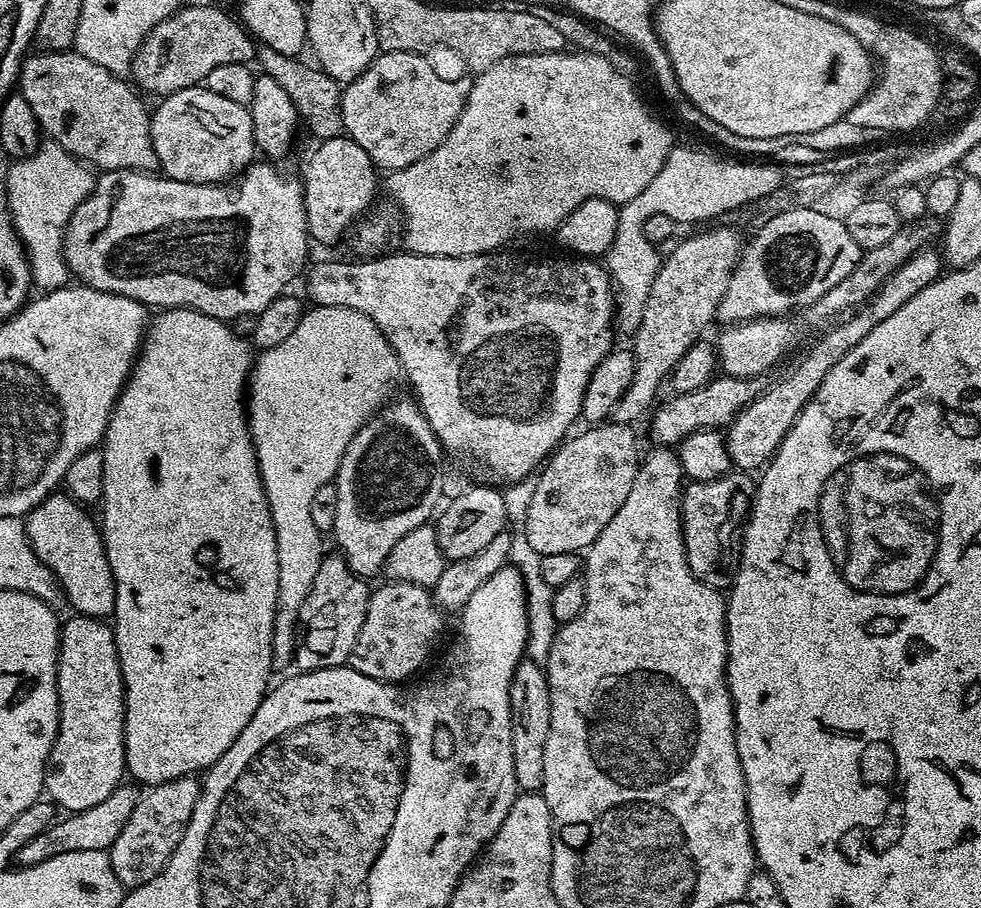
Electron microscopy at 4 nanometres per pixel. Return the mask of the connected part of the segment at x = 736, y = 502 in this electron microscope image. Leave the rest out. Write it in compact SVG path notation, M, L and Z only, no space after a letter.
M733 470L722 478L691 481L680 498L680 525L686 562L694 578L714 589L727 589L736 577L744 525L756 494L756 485L757 481L749 473Z

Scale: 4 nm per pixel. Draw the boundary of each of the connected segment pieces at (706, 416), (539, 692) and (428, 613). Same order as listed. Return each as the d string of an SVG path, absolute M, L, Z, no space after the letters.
M720 374L698 390L673 395L672 400L666 401L664 405L661 403L651 413L652 436L656 439L655 443L660 446L676 446L684 437L697 432L700 428L727 429L735 416L761 391L760 383L761 381L756 378Z
M527 658L514 670L510 686L512 707L512 745L514 746L514 778L521 793L540 792L544 786L546 738L550 738L550 686L547 671Z
M384 582L377 592L375 589L368 597L366 618L362 618L362 630L358 630L358 642L354 642L348 664L358 670L358 674L366 674L366 678L411 681L415 677L412 675L427 662L432 643L444 628L443 618L429 589L417 584Z

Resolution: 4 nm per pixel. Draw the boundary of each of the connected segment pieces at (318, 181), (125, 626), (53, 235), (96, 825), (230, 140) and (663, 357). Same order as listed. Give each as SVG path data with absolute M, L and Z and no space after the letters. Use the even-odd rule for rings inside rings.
M347 134L320 140L316 145L304 164L302 175L308 235L315 243L317 240L320 244L332 244L369 211L367 208L376 196L378 169L370 154L366 154L366 150L362 150L362 146Z
M165 308L157 311L151 317L145 331L144 342L140 346L140 354L136 358L136 363L133 364L131 372L128 373L128 380L125 382L124 387L121 388L120 396L116 399L116 405L112 411L111 418L108 419L108 429L104 431L104 439L102 441L102 451L104 453L104 494L102 497L104 524L102 520L102 535L106 558L110 562L110 570L116 583L114 631L116 634L116 649L120 659L120 669L122 670L122 682L124 683L124 762L127 775L131 779L133 776L134 779L141 780L144 786L165 784L171 780L177 780L180 776L200 774L211 768L212 765L218 762L218 758L222 758L222 754L226 754L226 750L230 750L230 746L238 738L238 734L242 734L242 730L246 730L246 722L250 722L250 718L254 718L254 710L258 710L258 706L270 691L268 679L272 676L272 668L274 669L272 634L276 630L276 599L278 598L278 546L276 545L276 531L274 530L272 515L270 514L270 506L262 486L260 467L256 461L256 447L252 444L252 434L248 430L248 413L244 401L254 363L254 351L252 352L251 346L232 328L235 327L231 323L218 318L210 318L193 308Z
M41 143L36 151L17 159L8 170L8 212L32 267L32 283L37 289L63 288L70 273L64 257L64 231L81 202L92 192L94 176L89 165L76 160L62 146Z
M128 787L116 788L114 794L110 794L110 798L106 798L106 802L98 802L98 806L94 806L90 810L65 815L63 817L65 820L61 824L60 821L54 822L42 834L30 838L30 842L26 842L26 846L22 846L22 850L18 850L15 863L21 868L34 867L46 859L54 858L55 855L66 851L102 851L111 848L114 838L118 838L122 826L126 826L126 818L130 818L138 799L138 792Z
M206 86L180 89L159 102L150 112L150 134L163 175L191 184L223 184L253 163L257 155L254 126L245 105L230 102Z
M731 226L719 227L686 237L665 260L663 257L662 263L657 267L650 294L646 298L646 310L642 310L642 322L630 344L630 351L636 357L634 382L630 382L626 394L622 394L622 402L618 402L614 413L615 423L635 425L635 420L657 403L656 395L671 377L678 358L682 358L682 354L686 354L686 350L690 350L690 346L705 335L704 327L716 320L716 308L722 302L722 294L726 294L726 286L730 286L732 271L736 269L742 251L741 233Z

